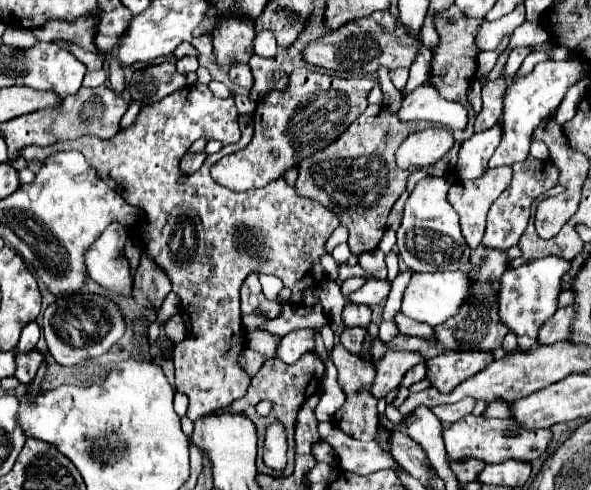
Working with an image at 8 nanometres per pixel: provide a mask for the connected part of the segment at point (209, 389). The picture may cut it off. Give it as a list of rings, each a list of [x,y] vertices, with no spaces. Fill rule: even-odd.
[[[195,85],[195,87],[185,87],[181,91],[175,91],[160,101],[148,103],[129,127],[120,130],[111,139],[102,140],[93,135],[83,135],[75,141],[53,143],[49,147],[33,145],[21,151],[21,157],[25,161],[33,161],[33,159],[45,161],[51,153],[77,149],[85,155],[85,159],[91,165],[95,165],[95,169],[99,171],[99,175],[103,177],[107,185],[111,185],[129,205],[135,205],[145,211],[140,234],[139,229],[137,230],[137,241],[141,243],[145,255],[157,267],[161,267],[171,279],[173,293],[181,299],[181,311],[189,315],[191,327],[193,327],[191,335],[187,335],[175,347],[175,353],[173,353],[175,389],[189,397],[187,417],[191,421],[219,407],[225,407],[247,393],[249,375],[237,365],[237,357],[245,349],[245,331],[241,325],[241,309],[239,309],[239,285],[243,283],[243,279],[247,279],[251,271],[275,275],[283,281],[285,287],[291,289],[289,303],[293,307],[301,307],[303,293],[323,281],[321,257],[327,253],[325,241],[339,227],[339,219],[335,217],[335,213],[323,207],[319,201],[301,197],[295,191],[295,187],[287,185],[285,177],[275,179],[275,183],[269,183],[267,187],[249,189],[245,193],[233,193],[227,187],[221,187],[219,183],[215,183],[209,175],[211,165],[215,165],[223,155],[243,149],[243,145],[247,145],[251,139],[253,139],[253,117],[239,115],[239,125],[237,125],[237,109],[235,109],[233,97],[219,99],[209,91],[209,87]],[[199,137],[217,139],[225,147],[219,153],[209,155],[203,167],[199,169],[199,173],[193,173],[187,177],[181,173],[179,161],[189,149],[189,145],[197,141]]]

